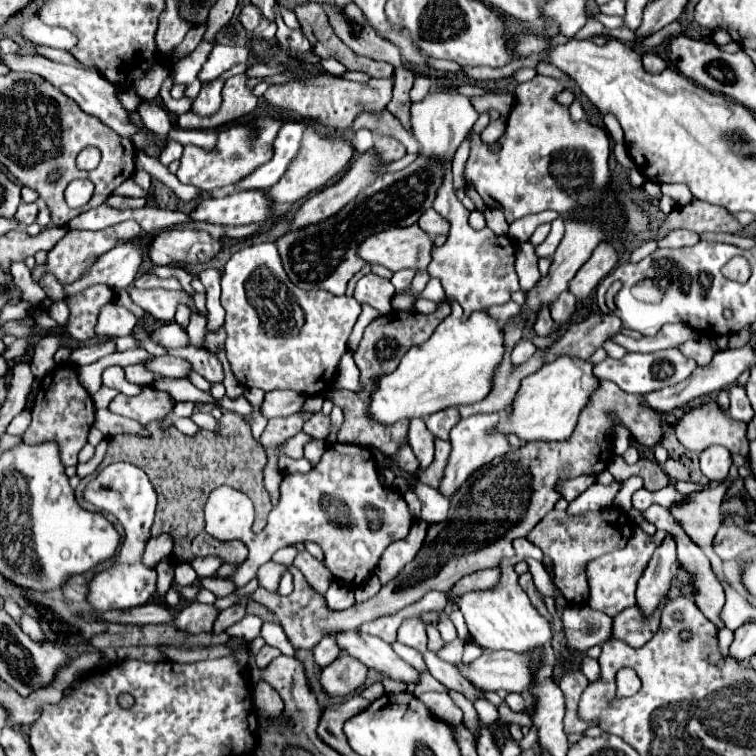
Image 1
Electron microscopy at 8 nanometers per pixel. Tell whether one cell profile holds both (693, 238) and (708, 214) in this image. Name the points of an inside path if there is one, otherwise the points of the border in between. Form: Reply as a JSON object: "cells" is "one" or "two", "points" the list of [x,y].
{"cells":"two","points":[[658,240],[661,240],[663,237],[666,237],[671,231],[674,231],[675,229],[690,229],[692,232],[701,234]]}

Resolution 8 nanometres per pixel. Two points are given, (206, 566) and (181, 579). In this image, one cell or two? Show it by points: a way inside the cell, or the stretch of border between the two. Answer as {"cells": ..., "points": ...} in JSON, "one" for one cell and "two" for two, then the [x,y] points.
{"cells":"two","points":[[190,563],[194,571],[196,571],[199,580]]}

